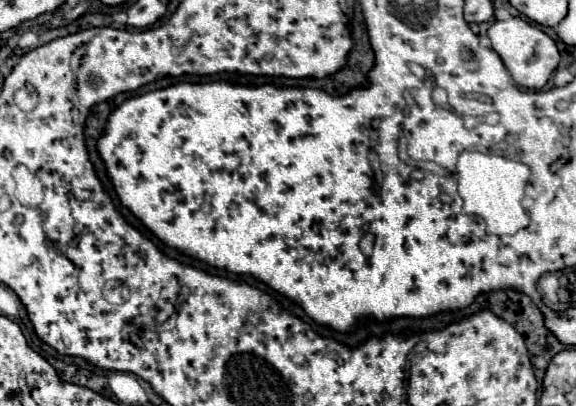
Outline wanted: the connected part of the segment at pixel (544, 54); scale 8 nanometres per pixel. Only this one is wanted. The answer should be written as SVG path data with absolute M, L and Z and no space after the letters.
M511 17L505 21L495 21L489 31L487 31L489 39L491 39L491 47L499 53L499 57L503 59L505 67L509 69L511 77L515 79L517 85L527 87L527 89L541 89L549 77L553 75L555 67L559 65L559 51L555 41L545 35L537 25L531 25L529 21L521 19L521 17Z

